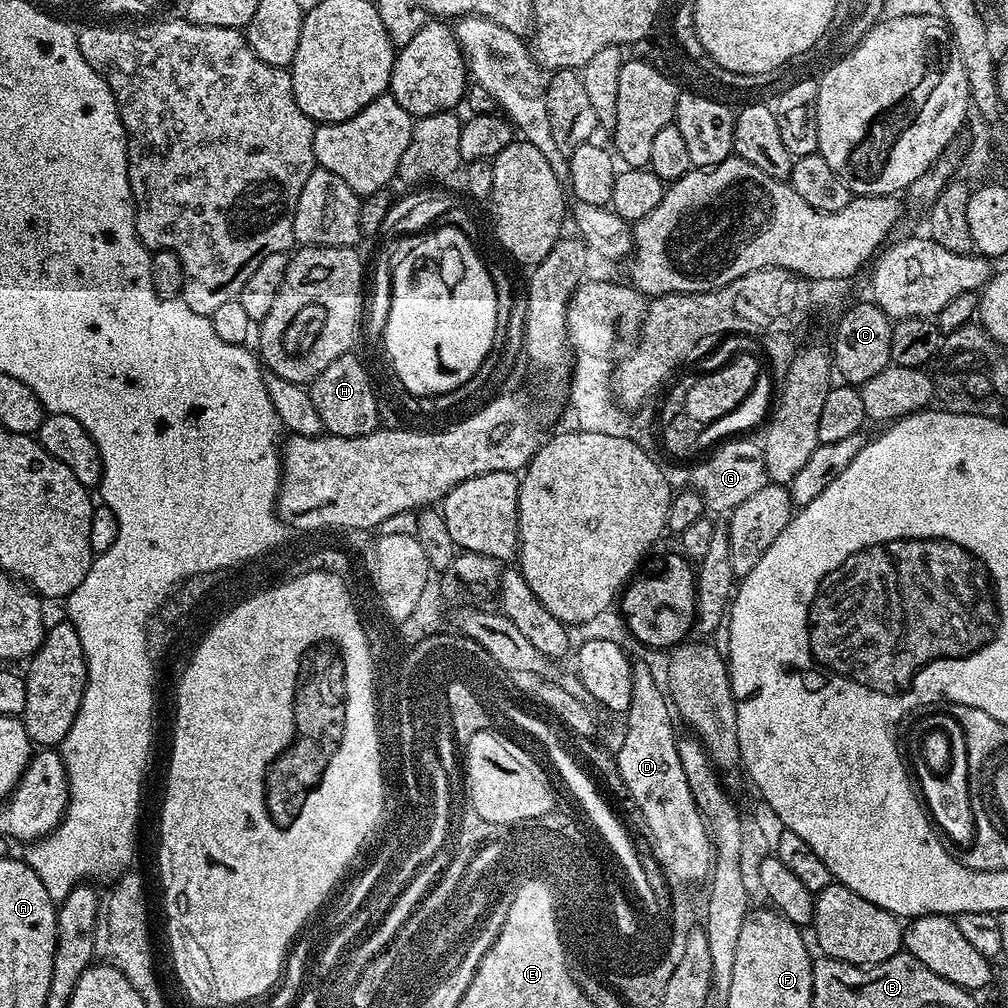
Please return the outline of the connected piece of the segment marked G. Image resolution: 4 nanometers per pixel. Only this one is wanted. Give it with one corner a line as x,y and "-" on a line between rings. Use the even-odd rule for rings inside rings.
728,438
713,451
709,460
704,460
692,472
691,487
704,500
704,507
709,513
731,513
732,509
742,506
746,498
750,498
762,486
769,483
764,461
764,449
759,443
744,438

